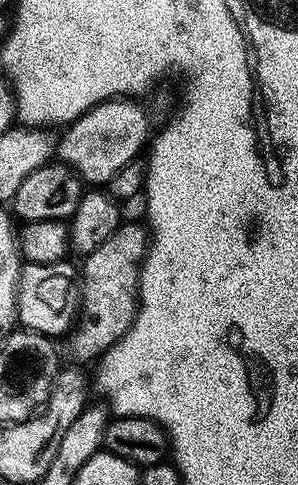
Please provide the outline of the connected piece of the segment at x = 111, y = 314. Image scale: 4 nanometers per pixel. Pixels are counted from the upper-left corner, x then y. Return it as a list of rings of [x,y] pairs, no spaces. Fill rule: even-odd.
[[[122,223],[121,227],[89,256],[79,268],[81,306],[72,329],[73,356],[77,360],[96,361],[102,352],[119,342],[133,325],[139,303],[139,273],[151,237],[146,225]]]

